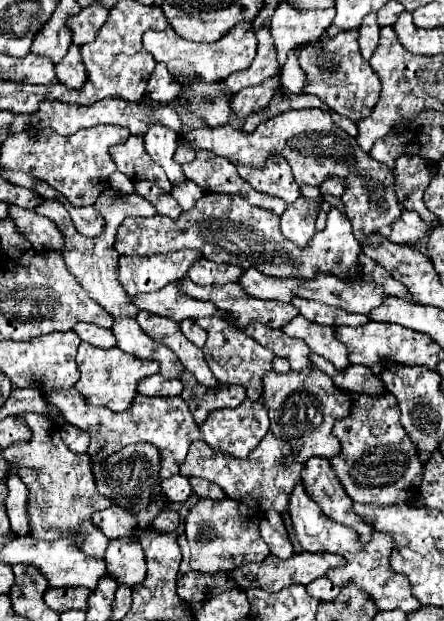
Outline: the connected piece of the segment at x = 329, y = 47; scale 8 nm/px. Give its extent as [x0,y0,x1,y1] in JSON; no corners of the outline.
[297,30,381,122]

